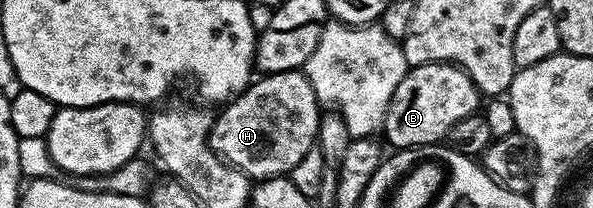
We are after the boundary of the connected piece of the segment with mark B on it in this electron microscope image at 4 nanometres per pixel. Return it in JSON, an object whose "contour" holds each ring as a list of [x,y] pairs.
{"contour":[[[432,61],[412,66],[403,83],[395,87],[395,95],[391,95],[383,126],[384,140],[389,140],[397,151],[444,142],[451,127],[455,127],[459,119],[467,119],[467,115],[478,112],[482,101],[482,94],[478,93],[475,83],[457,65]]]}

